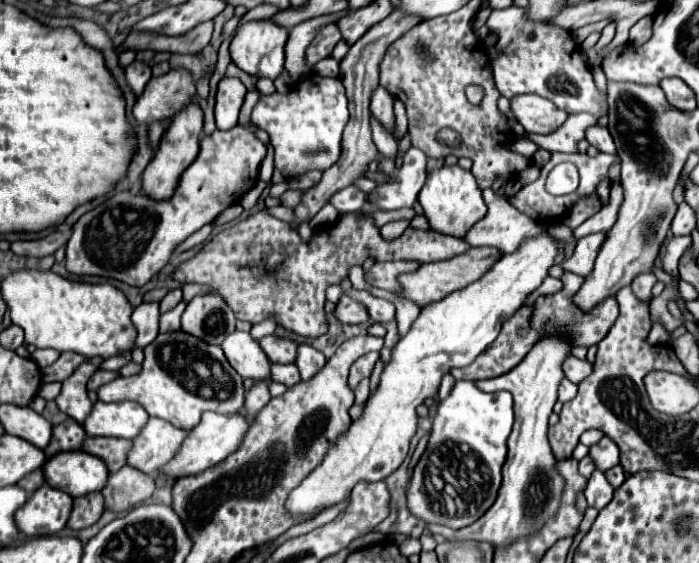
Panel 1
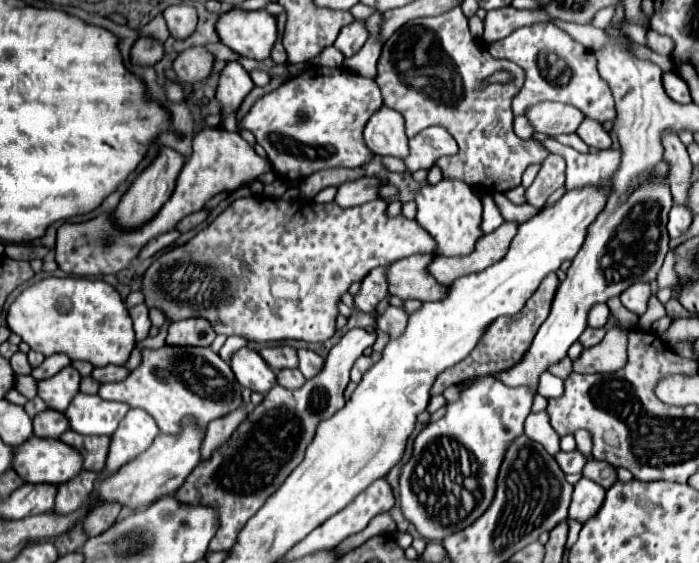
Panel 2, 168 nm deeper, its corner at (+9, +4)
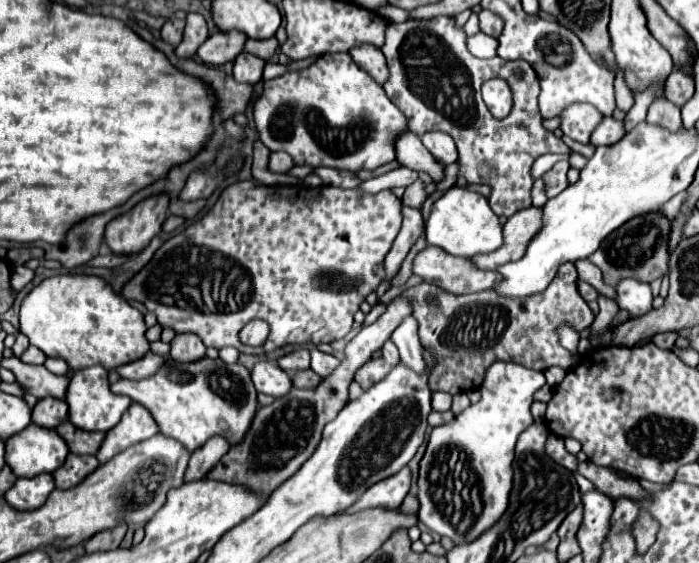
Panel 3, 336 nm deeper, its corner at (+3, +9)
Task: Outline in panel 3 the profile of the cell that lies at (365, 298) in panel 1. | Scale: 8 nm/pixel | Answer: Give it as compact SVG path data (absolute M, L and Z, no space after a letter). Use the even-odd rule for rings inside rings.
M407 317L399 329L395 329L391 341L397 345L401 363L413 369L415 373L425 373L427 365L423 361L423 345L417 335L417 321L413 317Z

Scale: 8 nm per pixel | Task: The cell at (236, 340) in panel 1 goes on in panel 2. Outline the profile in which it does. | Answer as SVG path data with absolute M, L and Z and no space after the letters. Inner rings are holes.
M239 348L231 358L231 370L235 372L235 378L241 386L253 390L253 392L267 392L275 386L277 378L275 372L267 366L267 362L255 352L253 348Z

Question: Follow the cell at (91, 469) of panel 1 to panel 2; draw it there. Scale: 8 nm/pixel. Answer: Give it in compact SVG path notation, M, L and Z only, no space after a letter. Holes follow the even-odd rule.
M29 438L25 446L17 448L13 470L21 474L25 482L33 484L63 484L73 480L81 470L81 454L73 446L65 446L61 440Z

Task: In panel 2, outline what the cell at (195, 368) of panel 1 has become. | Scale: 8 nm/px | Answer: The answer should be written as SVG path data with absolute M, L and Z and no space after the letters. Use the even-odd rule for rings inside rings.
M163 344L157 350L143 348L141 350L141 364L139 364L139 368L135 368L121 382L101 384L99 396L103 400L117 400L117 402L129 404L131 408L147 410L155 418L159 430L165 432L165 434L177 434L179 428L181 428L181 418L185 414L191 414L191 416L199 418L201 424L209 424L209 420L225 416L227 412L235 410L243 402L241 400L241 386L239 386L239 382L235 380L229 364L217 352L213 352L209 346L201 348L201 346L169 346L169 344Z

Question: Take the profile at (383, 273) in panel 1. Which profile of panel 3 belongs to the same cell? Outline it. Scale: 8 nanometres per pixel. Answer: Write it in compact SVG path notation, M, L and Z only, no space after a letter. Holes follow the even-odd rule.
M425 247L413 261L413 273L427 283L435 283L449 293L463 295L491 289L499 281L499 273L483 271L465 257L453 257L439 247Z

